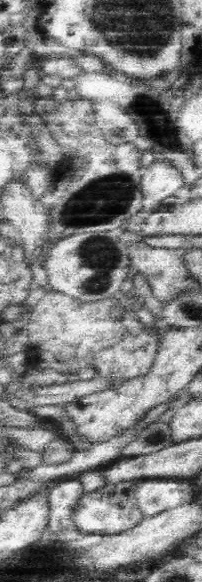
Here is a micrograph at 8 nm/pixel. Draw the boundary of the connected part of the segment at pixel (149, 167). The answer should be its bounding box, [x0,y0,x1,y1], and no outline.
[140,154,184,207]

